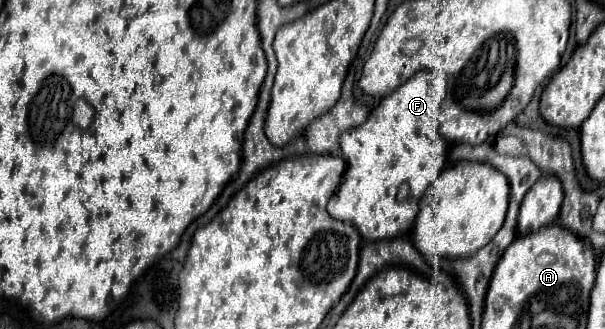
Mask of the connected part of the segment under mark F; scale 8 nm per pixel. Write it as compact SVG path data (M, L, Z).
M424 69L412 75L404 85L400 85L400 89L384 97L380 105L364 121L364 125L358 125L356 129L344 131L340 135L340 149L342 149L342 159L346 163L346 173L340 187L328 201L328 213L334 219L352 223L360 231L364 241L394 239L410 231L418 213L420 197L424 197L428 185L436 181L438 173L452 167L446 165L446 143L439 129L440 107L444 103L446 89L448 89L448 81L444 71Z

